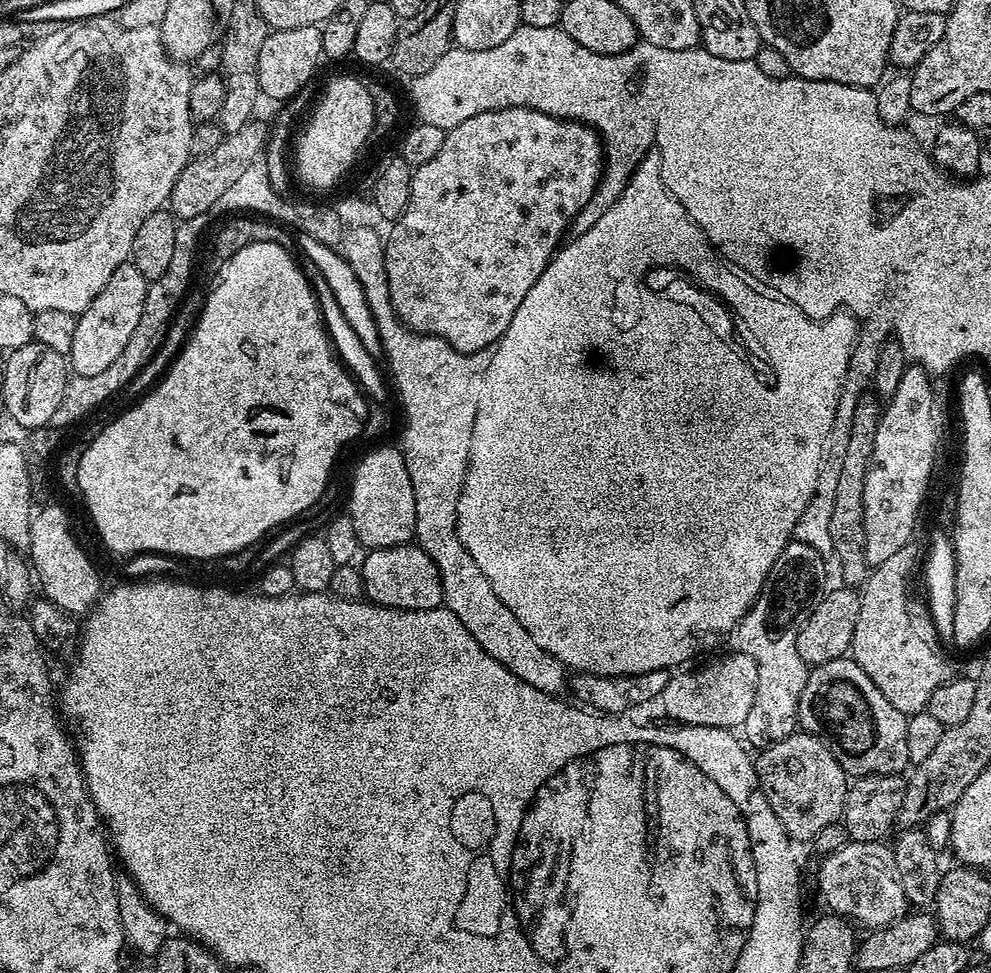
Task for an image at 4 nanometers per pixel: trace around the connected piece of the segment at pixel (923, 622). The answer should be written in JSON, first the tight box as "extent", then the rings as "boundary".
{"extent":[850,542,953,714],"boundary":[[[909,542],[898,550],[891,558],[886,558],[886,562],[875,565],[869,571],[867,580],[859,589],[860,609],[858,610],[858,622],[854,622],[854,638],[850,649],[851,659],[866,670],[870,682],[886,694],[886,698],[898,711],[911,714],[925,711],[930,702],[930,694],[938,690],[947,680],[953,679],[952,664],[948,661],[948,656],[944,653],[945,645],[941,643],[936,635],[935,624],[931,614],[923,603],[916,601],[916,596],[912,593],[912,579],[917,579],[922,568],[922,548],[916,542]]]}

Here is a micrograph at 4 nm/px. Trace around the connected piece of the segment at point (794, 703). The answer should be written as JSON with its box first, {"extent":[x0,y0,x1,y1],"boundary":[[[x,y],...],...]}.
{"extent":[734,538,826,749],"boundary":[[[792,538],[778,554],[756,601],[734,629],[739,651],[749,655],[758,668],[757,694],[742,727],[743,739],[753,749],[766,749],[797,731],[798,702],[810,665],[802,662],[796,643],[798,630],[802,630],[806,618],[810,618],[814,606],[826,594],[824,560],[820,556],[821,549]]]}

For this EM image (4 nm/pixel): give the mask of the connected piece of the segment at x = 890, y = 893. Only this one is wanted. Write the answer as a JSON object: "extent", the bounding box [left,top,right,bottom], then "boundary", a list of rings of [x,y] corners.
{"extent":[816,840,910,930],"boundary":[[[854,840],[827,853],[821,860],[824,861],[820,864],[816,884],[820,887],[820,896],[829,913],[843,916],[853,925],[861,924],[864,930],[884,928],[887,924],[898,922],[909,915],[910,905],[906,890],[902,890],[892,849],[887,843]]]}

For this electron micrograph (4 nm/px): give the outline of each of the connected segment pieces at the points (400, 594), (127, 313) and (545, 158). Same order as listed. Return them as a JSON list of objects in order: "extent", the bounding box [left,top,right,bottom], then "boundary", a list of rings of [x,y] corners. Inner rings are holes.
[{"extent":[358,542,444,610],"boundary":[[[409,542],[389,548],[374,548],[367,555],[364,561],[359,561],[358,567],[365,597],[371,603],[402,610],[430,610],[444,604],[438,566],[423,548]]]},{"extent":[66,263,150,376],"boundary":[[[132,263],[118,266],[114,274],[110,274],[110,282],[102,286],[102,294],[86,306],[86,310],[76,317],[74,326],[74,346],[66,354],[71,371],[78,376],[99,374],[106,370],[134,334],[142,315],[142,306],[146,303],[146,292],[150,281],[143,276]]]},{"extent":[384,108,604,354],"boundary":[[[495,108],[474,114],[474,118],[466,118],[466,122],[447,129],[442,150],[438,150],[430,162],[413,171],[409,204],[391,225],[392,233],[384,240],[386,282],[390,286],[390,302],[398,319],[411,332],[442,338],[454,350],[465,354],[491,349],[502,338],[506,326],[510,326],[510,318],[514,318],[514,310],[522,306],[522,298],[526,298],[530,286],[538,282],[542,270],[546,270],[561,247],[566,233],[571,229],[576,208],[581,208],[584,200],[588,200],[588,192],[592,192],[596,184],[596,168],[600,168],[603,156],[604,146],[593,128],[578,120],[559,120],[556,116],[542,114],[533,108]]]}]

